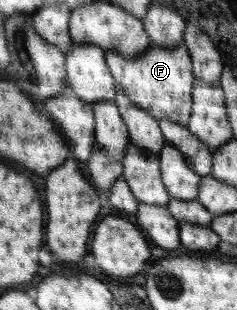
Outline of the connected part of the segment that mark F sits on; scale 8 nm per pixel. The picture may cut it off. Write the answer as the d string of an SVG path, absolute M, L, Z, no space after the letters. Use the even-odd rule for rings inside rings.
M184 43L173 48L151 46L146 54L132 59L120 55L119 52L108 52L107 62L116 84L122 88L126 99L132 100L144 111L151 112L160 123L166 118L187 125L191 114L192 86L195 77L192 60Z

